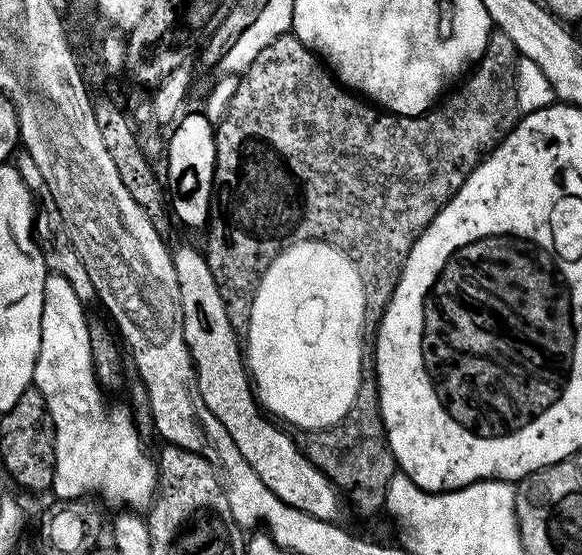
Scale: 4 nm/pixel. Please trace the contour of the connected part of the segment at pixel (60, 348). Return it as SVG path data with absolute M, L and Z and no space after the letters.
M53 275L46 277L43 286L42 325L40 326L40 352L34 369L32 382L42 393L50 409L56 434L56 464L51 494L62 501L83 500L85 497L101 495L115 509L131 509L144 513L152 506L156 497L157 464L148 456L144 443L140 440L140 431L132 420L132 415L124 407L108 408L105 392L96 379L90 353L89 320L84 319L85 304L80 302L78 293L66 281L66 277Z

